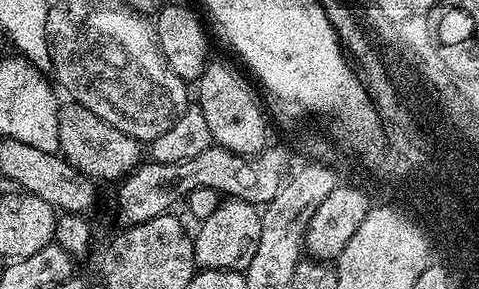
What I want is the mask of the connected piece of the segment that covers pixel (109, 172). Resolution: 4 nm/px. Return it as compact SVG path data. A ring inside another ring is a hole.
M67 104L59 107L58 116L58 144L59 153L74 170L86 178L104 182L116 182L128 177L137 166L141 165L141 143L131 138L126 132L106 124L94 112L90 112L79 104Z

